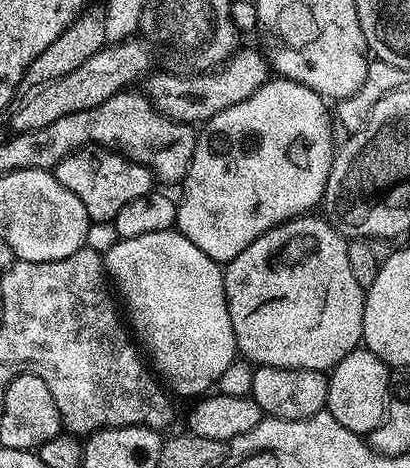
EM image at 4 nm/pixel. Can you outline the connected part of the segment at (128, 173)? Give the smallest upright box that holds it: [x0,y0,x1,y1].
[55,147,155,223]

